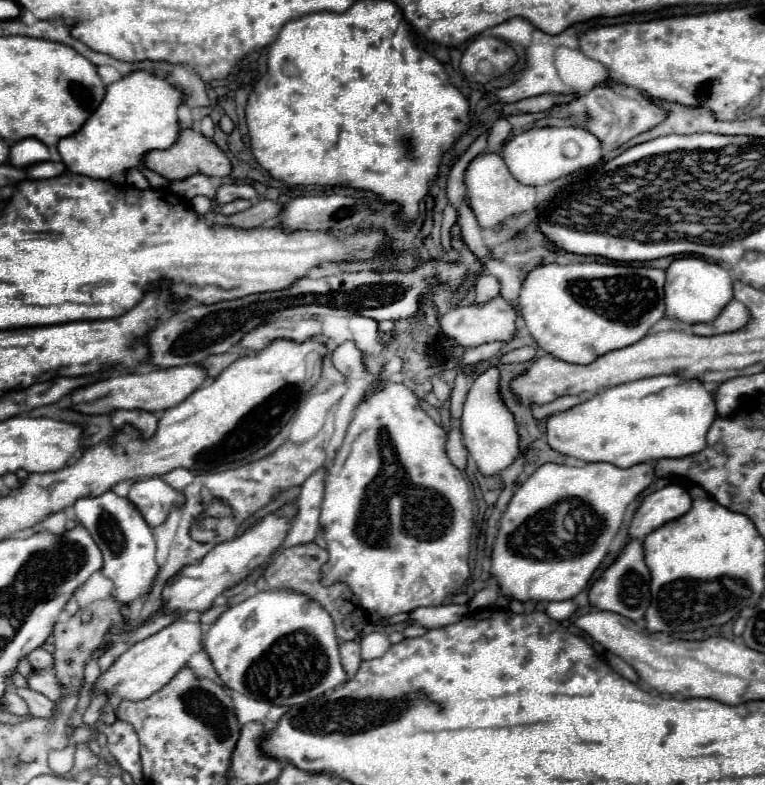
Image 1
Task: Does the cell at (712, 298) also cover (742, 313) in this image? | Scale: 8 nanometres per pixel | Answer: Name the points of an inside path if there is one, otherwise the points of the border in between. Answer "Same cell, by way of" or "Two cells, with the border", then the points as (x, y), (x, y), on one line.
Two cells, with the border (688, 326), (695, 323), (709, 323), (709, 321), (713, 321), (713, 319), (719, 316), (725, 305), (734, 298)

